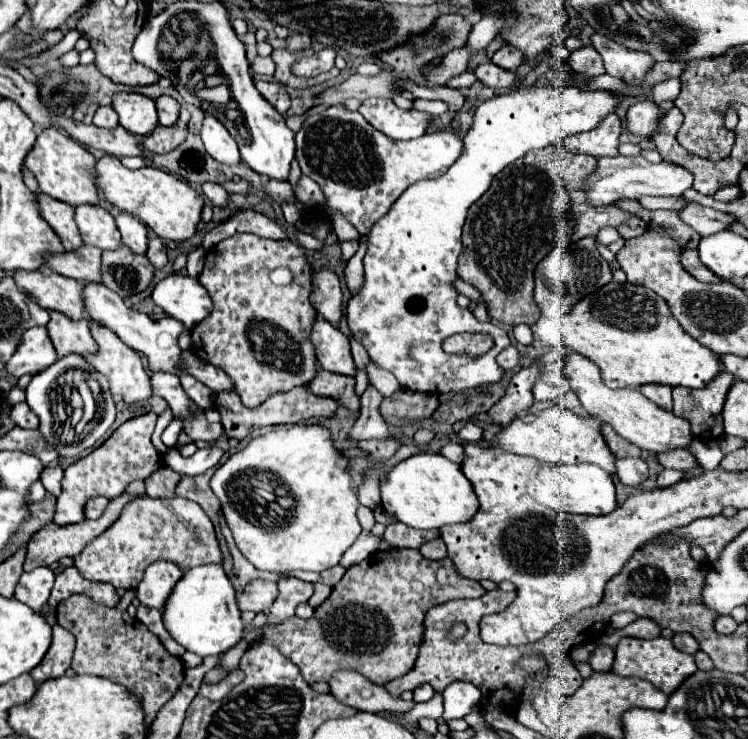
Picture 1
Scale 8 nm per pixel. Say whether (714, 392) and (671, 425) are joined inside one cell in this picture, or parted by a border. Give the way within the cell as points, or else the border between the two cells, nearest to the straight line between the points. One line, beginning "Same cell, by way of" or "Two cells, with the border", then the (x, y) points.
Two cells, with the border (672, 411), (672, 414), (682, 417), (684, 418), (684, 420), (687, 420), (690, 423), (690, 430), (693, 434), (693, 437)

